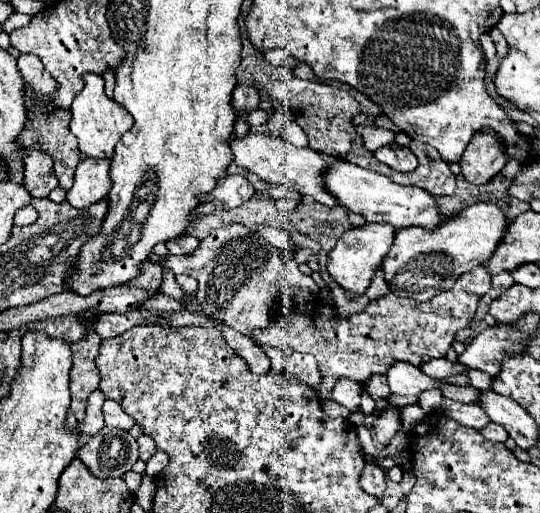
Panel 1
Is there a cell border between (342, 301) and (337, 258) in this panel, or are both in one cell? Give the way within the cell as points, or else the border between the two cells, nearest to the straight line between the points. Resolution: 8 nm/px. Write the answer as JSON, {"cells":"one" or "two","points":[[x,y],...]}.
{"cells":"two","points":[[328,252],[327,267],[328,273],[330,273],[332,279],[334,279],[334,281],[336,281],[351,296],[364,294]]}

